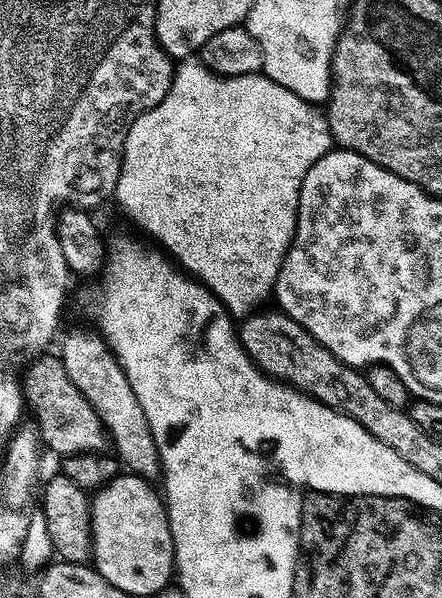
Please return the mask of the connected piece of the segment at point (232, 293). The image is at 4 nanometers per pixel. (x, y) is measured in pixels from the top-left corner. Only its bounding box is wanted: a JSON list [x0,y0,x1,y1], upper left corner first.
[115,60,335,316]

